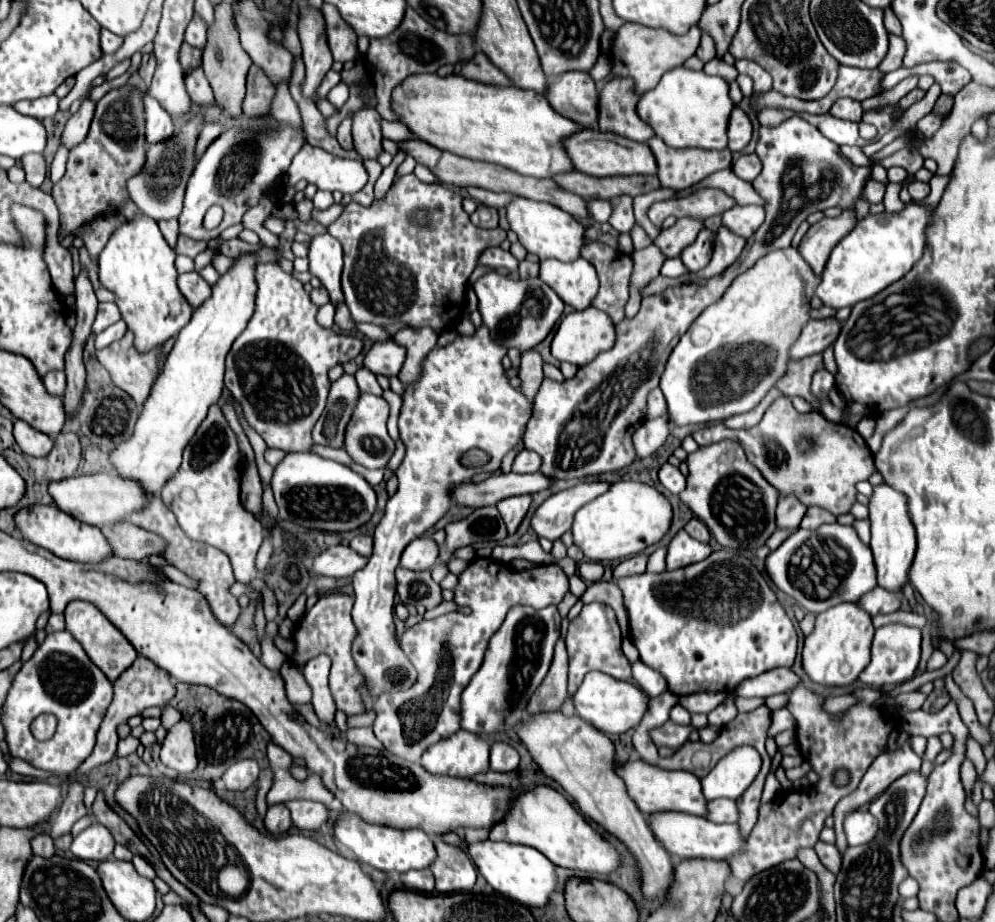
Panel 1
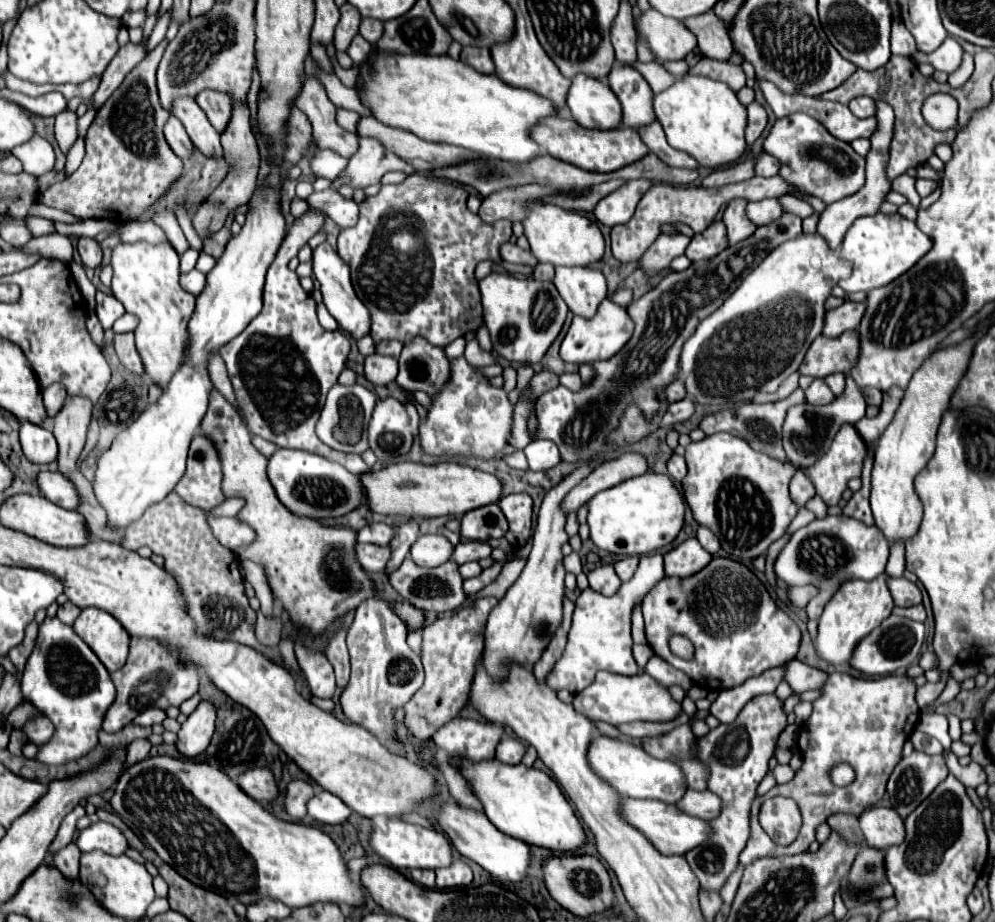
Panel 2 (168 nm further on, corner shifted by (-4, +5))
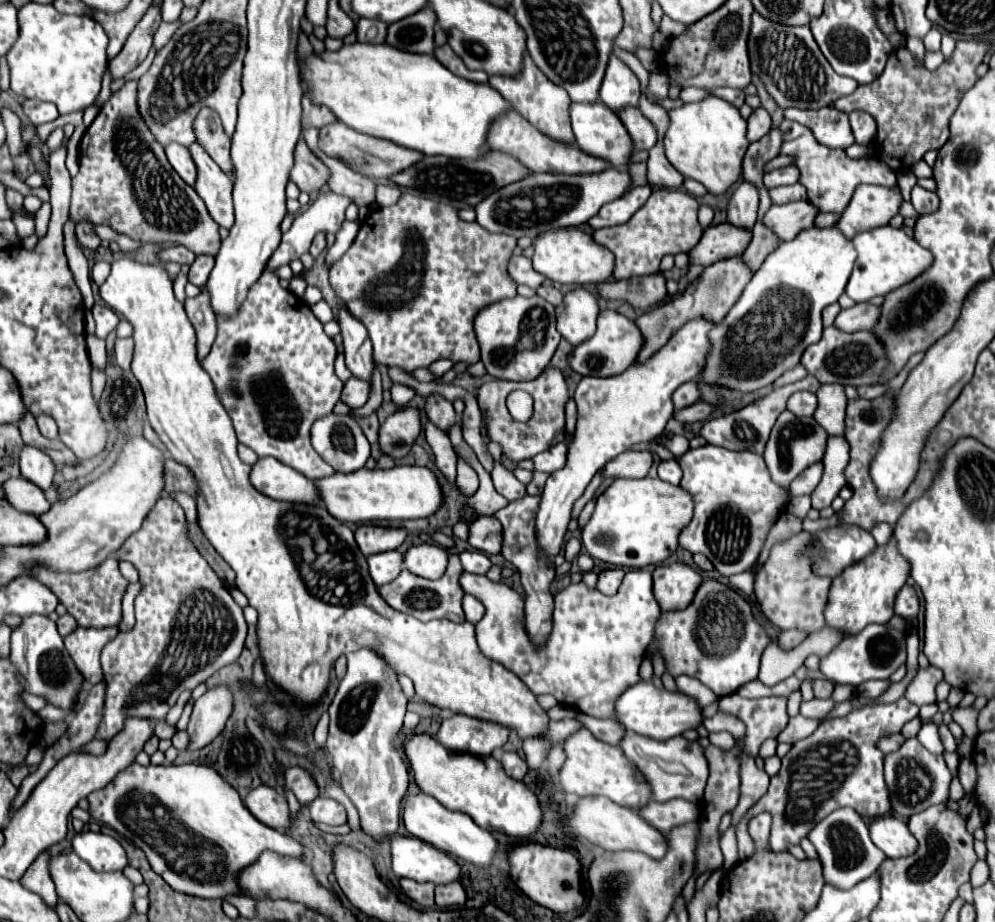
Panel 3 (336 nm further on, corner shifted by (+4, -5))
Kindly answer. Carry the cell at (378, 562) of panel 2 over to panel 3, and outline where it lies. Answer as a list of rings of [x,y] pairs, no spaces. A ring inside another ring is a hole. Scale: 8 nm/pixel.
[[[399,551],[377,553],[377,555],[371,555],[367,561],[369,561],[371,577],[377,587],[387,585],[389,581],[395,581],[403,571],[403,553]]]

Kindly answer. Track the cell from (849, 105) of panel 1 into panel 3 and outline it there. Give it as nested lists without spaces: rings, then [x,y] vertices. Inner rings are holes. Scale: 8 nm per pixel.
[[[853,111],[849,115],[849,121],[851,121],[853,135],[855,135],[855,143],[859,143],[859,145],[871,145],[875,141],[877,125],[875,125],[875,119],[869,113]]]

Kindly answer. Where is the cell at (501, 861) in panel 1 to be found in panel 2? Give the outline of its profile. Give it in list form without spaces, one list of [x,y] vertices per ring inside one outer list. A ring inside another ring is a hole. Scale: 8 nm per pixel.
[[[447,803],[437,811],[437,823],[443,827],[443,831],[449,835],[453,847],[463,857],[475,861],[493,877],[497,877],[501,881],[511,881],[511,883],[521,883],[527,877],[527,869],[533,859],[529,845],[519,839],[511,839],[509,835],[503,835],[499,829],[495,829],[495,825],[483,813],[459,807],[455,803]]]

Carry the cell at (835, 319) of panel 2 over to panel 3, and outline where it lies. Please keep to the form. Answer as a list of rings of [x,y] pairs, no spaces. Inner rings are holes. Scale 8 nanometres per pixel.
[[[857,303],[851,309],[845,309],[839,313],[835,319],[835,325],[843,331],[863,331],[871,329],[881,317],[881,307],[871,305],[871,303]]]

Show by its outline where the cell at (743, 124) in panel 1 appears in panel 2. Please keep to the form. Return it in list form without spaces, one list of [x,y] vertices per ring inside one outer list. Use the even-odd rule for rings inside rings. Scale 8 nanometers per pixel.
[[[755,101],[751,105],[747,105],[747,113],[749,113],[749,121],[747,121],[747,129],[745,129],[745,141],[747,141],[747,145],[753,145],[753,141],[763,133],[765,125],[767,125],[767,113]]]

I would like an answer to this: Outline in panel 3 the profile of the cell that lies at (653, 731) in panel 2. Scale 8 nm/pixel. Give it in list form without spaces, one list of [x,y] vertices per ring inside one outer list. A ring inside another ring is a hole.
[[[579,713],[577,721],[581,721],[583,727],[587,727],[597,739],[605,741],[605,743],[611,743],[611,745],[617,745],[619,739],[623,737],[623,727],[619,727],[615,721],[611,719],[597,719],[597,717],[591,717],[587,713]]]

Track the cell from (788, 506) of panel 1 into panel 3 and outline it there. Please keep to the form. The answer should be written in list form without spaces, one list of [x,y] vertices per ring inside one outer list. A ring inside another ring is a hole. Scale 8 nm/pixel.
[[[817,461],[817,463],[811,465],[811,467],[807,467],[807,469],[791,483],[791,493],[793,493],[793,497],[813,493],[813,489],[817,487],[821,475],[823,475],[823,463],[821,463],[821,461]]]

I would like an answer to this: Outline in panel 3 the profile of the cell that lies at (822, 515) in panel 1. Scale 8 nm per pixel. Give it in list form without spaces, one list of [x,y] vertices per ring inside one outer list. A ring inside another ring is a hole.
[[[801,495],[801,497],[793,497],[791,499],[791,505],[787,505],[787,511],[797,515],[797,517],[805,517],[807,511],[811,509],[811,497],[809,495]]]

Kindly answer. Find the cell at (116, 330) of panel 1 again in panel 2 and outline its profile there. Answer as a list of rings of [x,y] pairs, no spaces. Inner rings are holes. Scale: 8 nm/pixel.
[[[125,313],[121,319],[115,321],[113,331],[115,331],[115,333],[123,333],[123,331],[133,331],[135,327],[137,327],[137,319],[135,319],[135,315]]]

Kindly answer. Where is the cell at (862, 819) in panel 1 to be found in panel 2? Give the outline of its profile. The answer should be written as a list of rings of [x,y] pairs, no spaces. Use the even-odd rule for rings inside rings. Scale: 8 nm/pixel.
[[[869,807],[859,815],[859,825],[869,847],[887,849],[903,841],[903,819],[889,807]]]

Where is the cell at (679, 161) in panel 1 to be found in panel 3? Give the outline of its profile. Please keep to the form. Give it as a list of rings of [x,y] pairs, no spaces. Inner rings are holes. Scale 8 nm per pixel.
[[[627,107],[627,109],[619,109],[619,119],[621,123],[627,127],[635,149],[651,149],[657,143],[657,131],[651,125],[649,119],[643,117],[643,113],[639,109]]]

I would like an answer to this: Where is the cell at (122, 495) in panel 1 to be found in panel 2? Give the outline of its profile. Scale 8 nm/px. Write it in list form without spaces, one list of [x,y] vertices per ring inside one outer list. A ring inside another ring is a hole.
[[[53,471],[39,473],[39,487],[43,495],[55,505],[61,505],[65,509],[75,509],[81,505],[77,487],[63,473],[53,473]]]

